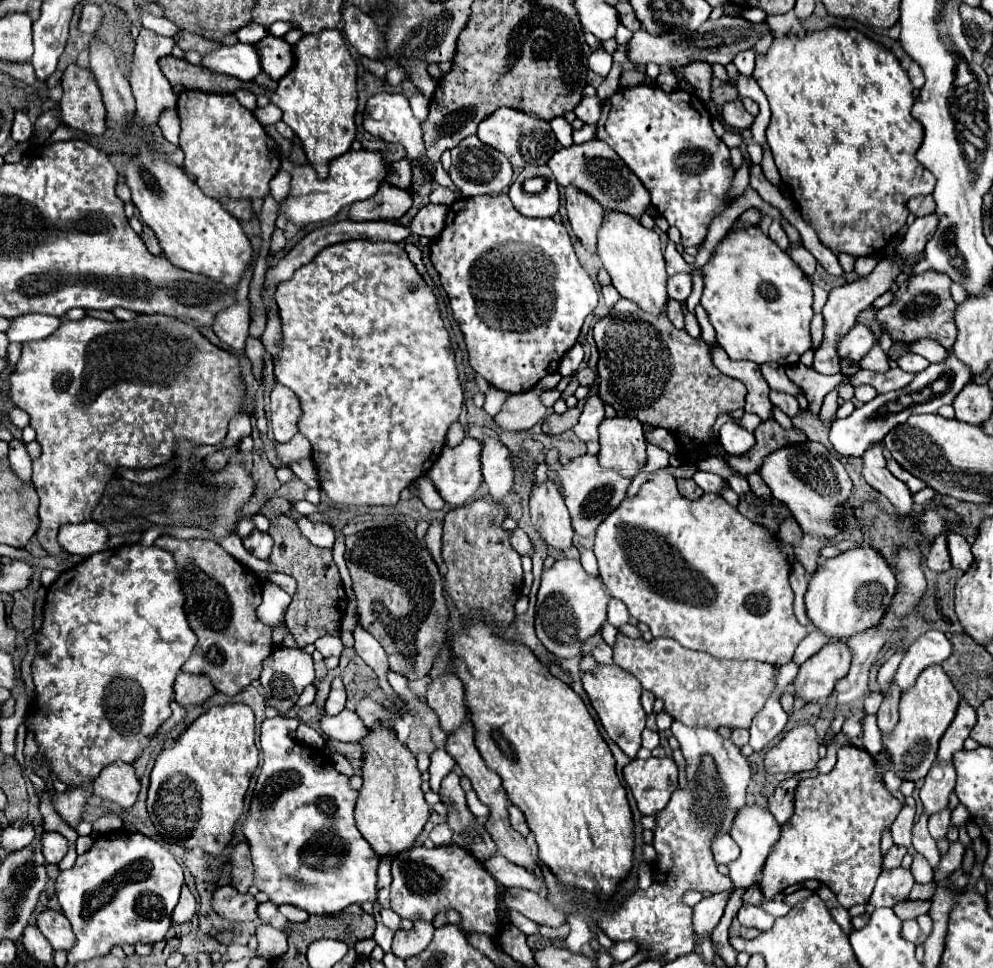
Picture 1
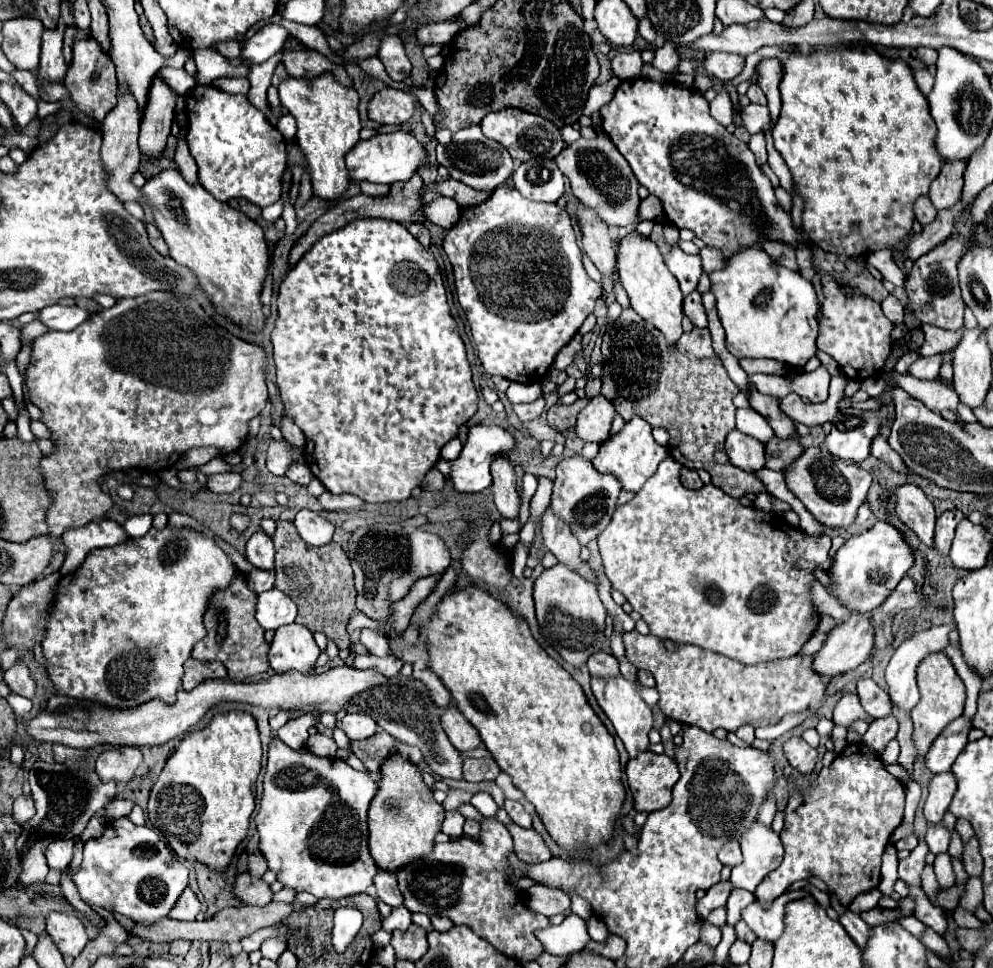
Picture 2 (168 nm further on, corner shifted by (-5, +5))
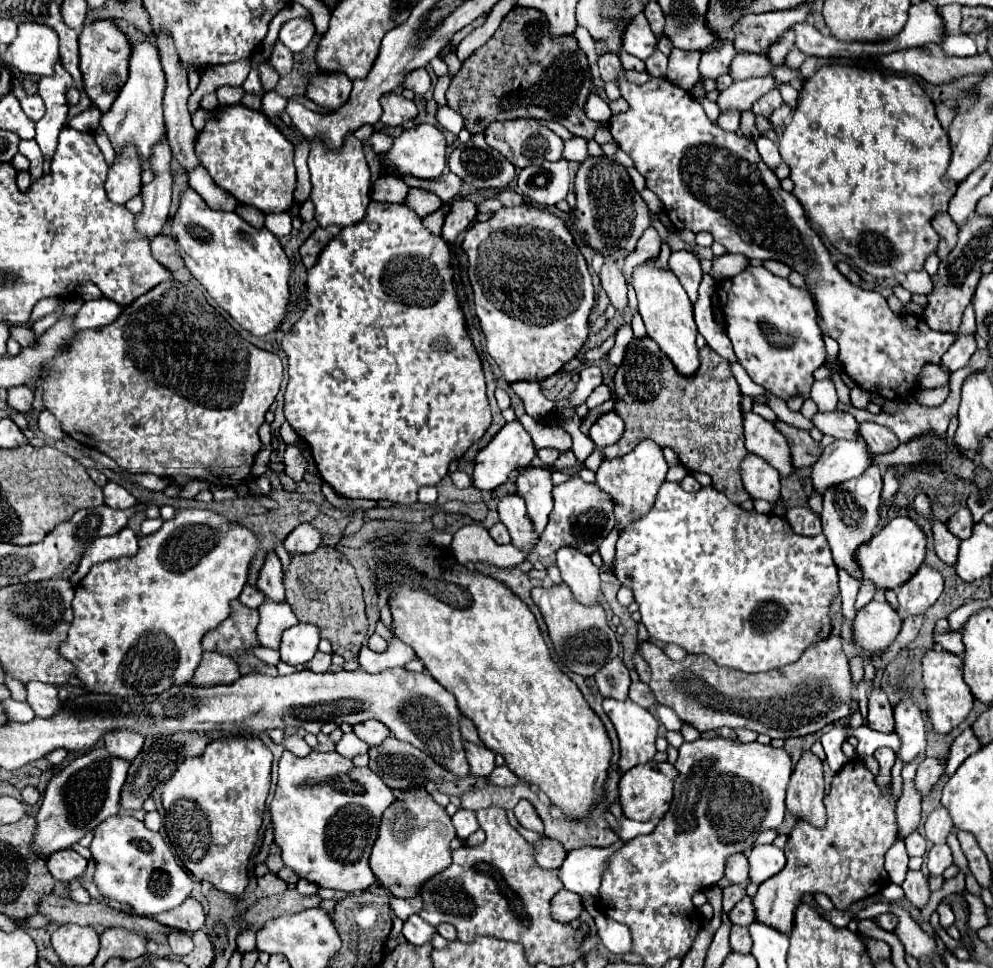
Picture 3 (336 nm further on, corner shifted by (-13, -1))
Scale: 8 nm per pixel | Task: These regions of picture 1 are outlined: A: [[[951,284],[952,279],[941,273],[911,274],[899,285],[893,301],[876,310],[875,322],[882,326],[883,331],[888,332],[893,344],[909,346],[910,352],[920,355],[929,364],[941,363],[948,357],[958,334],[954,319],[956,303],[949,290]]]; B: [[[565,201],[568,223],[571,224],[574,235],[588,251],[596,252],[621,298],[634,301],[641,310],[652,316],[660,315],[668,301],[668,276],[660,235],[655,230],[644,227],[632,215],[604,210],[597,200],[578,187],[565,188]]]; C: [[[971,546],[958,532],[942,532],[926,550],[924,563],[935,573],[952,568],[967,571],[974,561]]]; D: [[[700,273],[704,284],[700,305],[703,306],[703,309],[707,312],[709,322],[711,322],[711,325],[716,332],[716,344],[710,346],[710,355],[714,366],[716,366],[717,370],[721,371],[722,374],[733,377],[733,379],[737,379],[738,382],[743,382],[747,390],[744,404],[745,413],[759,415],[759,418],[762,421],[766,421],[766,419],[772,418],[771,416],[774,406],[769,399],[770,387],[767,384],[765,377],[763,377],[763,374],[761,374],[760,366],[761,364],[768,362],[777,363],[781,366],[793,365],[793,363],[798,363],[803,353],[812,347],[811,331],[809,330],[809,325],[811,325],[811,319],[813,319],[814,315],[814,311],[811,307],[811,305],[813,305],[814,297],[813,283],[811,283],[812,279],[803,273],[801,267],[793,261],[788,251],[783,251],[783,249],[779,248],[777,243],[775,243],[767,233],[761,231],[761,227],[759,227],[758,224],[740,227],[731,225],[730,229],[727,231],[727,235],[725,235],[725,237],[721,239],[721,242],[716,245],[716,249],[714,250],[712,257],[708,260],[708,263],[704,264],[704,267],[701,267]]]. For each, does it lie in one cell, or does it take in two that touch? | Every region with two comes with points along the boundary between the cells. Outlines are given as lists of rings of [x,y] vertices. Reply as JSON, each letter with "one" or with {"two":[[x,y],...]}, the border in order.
{"A":{"two":[[909,346],[919,339],[930,337],[949,351]]},"B":{"two":[[604,210],[603,220],[596,235],[596,251]]},"C":{"two":[[948,532],[946,534],[946,547],[952,567]]},"D":{"two":[[716,344],[732,359],[751,360],[760,365]]}}

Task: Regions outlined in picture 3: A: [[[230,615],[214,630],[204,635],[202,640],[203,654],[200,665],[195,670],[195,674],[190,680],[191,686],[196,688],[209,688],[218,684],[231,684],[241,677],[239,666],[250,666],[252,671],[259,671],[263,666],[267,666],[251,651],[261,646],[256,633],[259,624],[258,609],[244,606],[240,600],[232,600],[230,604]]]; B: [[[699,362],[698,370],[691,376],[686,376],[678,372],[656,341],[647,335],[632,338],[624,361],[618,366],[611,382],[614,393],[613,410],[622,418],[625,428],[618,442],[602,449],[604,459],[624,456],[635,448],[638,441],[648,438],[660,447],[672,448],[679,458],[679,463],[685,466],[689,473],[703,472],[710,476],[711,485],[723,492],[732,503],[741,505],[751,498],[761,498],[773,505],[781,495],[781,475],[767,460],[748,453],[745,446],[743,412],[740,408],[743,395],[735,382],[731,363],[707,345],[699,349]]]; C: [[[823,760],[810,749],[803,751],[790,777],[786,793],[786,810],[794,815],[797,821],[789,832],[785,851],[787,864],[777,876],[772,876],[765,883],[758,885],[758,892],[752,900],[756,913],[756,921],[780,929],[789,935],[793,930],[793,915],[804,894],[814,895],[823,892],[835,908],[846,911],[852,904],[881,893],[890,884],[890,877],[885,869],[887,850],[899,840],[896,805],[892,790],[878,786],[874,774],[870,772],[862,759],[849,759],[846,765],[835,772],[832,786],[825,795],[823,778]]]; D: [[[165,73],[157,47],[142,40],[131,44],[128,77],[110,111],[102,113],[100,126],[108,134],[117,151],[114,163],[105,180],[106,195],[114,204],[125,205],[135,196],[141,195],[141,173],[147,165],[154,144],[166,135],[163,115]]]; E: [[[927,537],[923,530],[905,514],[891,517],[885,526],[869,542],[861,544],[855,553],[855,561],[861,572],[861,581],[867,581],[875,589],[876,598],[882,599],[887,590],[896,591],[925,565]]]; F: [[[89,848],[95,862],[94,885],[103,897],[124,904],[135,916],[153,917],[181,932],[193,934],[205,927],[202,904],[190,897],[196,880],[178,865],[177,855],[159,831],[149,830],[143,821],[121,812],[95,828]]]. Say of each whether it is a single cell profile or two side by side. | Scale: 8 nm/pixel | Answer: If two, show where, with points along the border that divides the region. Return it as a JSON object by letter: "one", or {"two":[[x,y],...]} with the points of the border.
{"A":{"two":[[203,651],[218,651],[223,655],[227,655],[238,666]]},"B":{"two":[[747,452],[739,462],[739,473],[743,486],[751,497]]},"C":{"two":[[825,795],[822,798],[826,816],[824,824],[817,826],[805,819],[797,819]]},"D":{"two":[[117,151],[125,144],[132,143],[140,154],[144,165]]},"E":"one","F":{"two":[[189,897],[175,907],[162,911],[153,917]]}}

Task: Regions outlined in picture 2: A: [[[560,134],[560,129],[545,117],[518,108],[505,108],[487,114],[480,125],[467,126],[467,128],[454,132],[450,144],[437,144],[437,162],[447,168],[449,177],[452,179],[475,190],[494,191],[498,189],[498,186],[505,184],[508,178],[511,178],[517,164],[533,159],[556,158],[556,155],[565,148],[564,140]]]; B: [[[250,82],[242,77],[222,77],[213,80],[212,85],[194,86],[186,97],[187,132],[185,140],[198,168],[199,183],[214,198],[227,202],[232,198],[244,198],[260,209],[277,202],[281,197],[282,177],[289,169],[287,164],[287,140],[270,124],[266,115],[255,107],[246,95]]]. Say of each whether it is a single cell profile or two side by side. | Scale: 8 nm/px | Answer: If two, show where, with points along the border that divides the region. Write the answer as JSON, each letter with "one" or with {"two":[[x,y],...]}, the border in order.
{"A":{"two":[[480,125],[481,131],[488,138],[497,141],[509,153],[516,164]]},"B":{"two":[[211,85],[228,93],[242,93],[245,95]]}}

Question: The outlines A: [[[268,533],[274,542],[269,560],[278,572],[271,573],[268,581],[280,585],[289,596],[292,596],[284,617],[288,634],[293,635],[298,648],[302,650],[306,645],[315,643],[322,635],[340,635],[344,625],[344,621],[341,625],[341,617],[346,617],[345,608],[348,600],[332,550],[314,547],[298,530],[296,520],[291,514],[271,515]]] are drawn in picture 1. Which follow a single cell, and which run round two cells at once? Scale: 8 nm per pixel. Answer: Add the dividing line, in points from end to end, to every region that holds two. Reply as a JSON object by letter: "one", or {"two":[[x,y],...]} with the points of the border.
{"A":{"two":[[278,572],[289,574],[296,582],[296,591],[291,595]]}}

